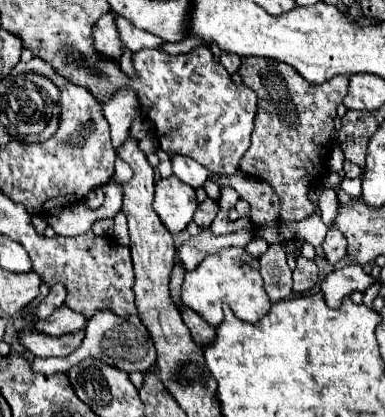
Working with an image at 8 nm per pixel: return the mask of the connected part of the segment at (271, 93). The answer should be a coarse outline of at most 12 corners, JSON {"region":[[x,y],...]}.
{"region":[[244,59],[258,95],[240,171],[266,181],[280,221],[320,213],[348,77],[306,83],[270,59]]}

